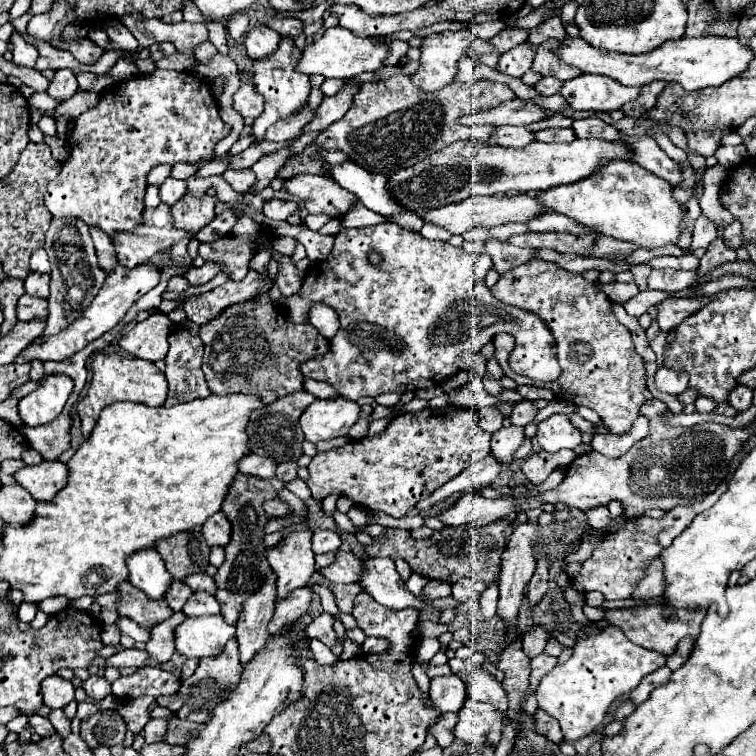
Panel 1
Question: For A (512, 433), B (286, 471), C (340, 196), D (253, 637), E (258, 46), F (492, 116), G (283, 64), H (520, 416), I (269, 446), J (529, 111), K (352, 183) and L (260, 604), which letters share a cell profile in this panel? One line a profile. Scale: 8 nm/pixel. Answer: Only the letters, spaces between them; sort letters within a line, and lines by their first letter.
A
B
C
D L
E
F J
G
H
I
K

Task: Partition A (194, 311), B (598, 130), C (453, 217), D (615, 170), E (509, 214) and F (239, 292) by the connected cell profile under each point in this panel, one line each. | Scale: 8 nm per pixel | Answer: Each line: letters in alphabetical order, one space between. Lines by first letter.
A F
B
C E
D

